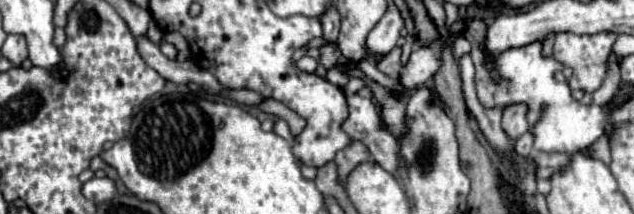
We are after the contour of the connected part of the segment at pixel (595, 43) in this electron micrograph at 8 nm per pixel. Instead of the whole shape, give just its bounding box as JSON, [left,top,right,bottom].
[553,33,617,91]

